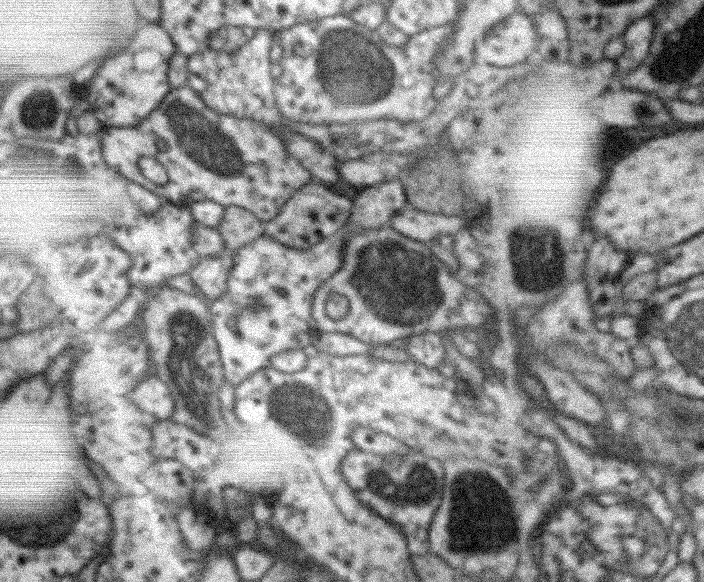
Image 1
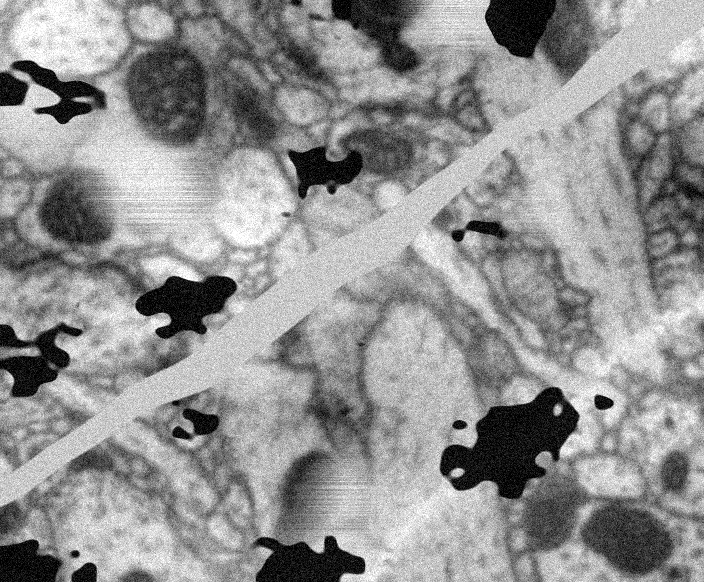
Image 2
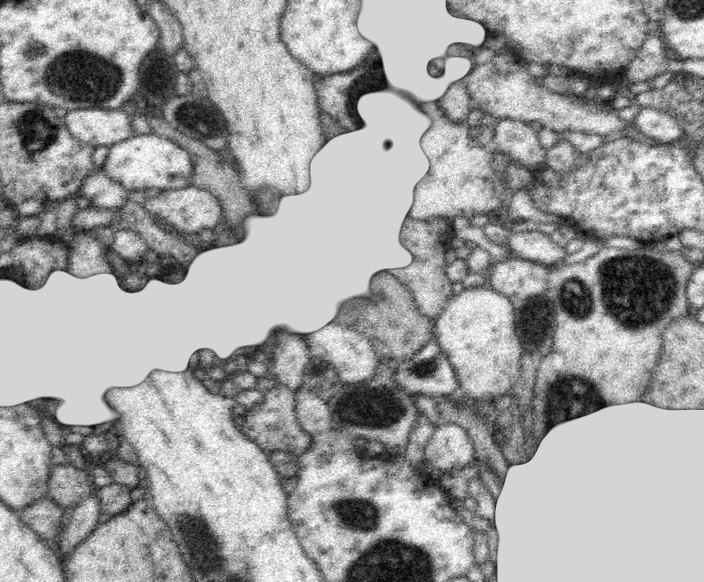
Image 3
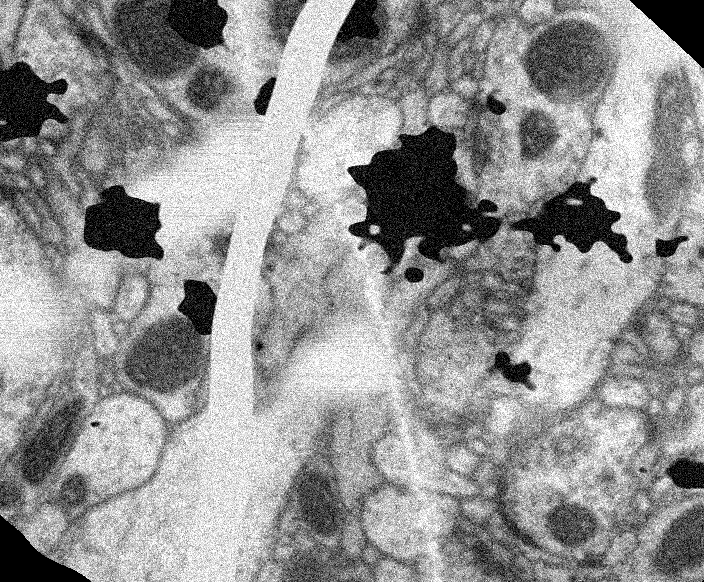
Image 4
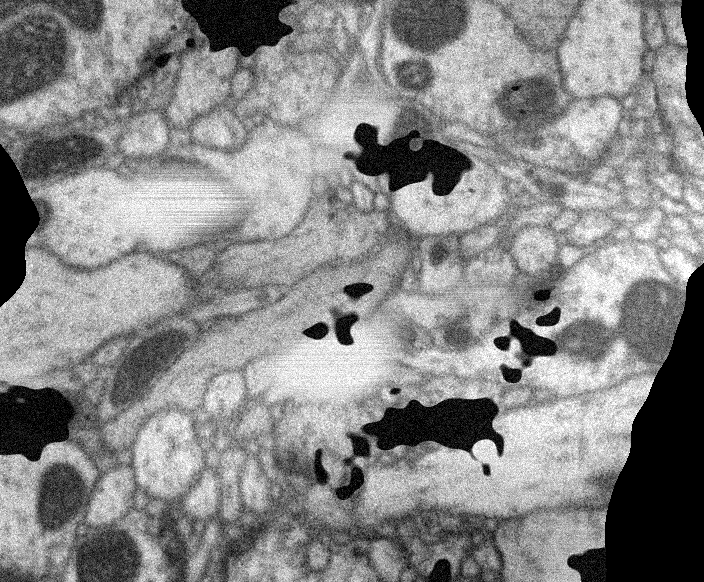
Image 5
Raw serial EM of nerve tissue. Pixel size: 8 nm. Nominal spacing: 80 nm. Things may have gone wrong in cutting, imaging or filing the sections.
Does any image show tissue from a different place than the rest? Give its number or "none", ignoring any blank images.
1

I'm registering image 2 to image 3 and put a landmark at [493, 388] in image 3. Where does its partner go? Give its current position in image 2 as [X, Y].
[251, 144]

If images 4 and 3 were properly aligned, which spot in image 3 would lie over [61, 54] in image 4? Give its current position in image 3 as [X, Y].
[655, 207]

